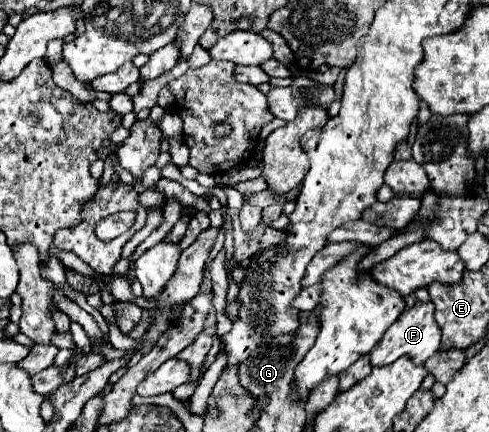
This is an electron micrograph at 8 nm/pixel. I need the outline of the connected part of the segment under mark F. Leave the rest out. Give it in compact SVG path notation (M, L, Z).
M416 302L414 308L402 312L400 318L386 330L382 342L378 342L370 352L372 366L388 366L390 362L398 360L400 356L410 356L410 360L418 366L424 366L426 360L440 348L442 332L434 320L434 304L432 302Z

